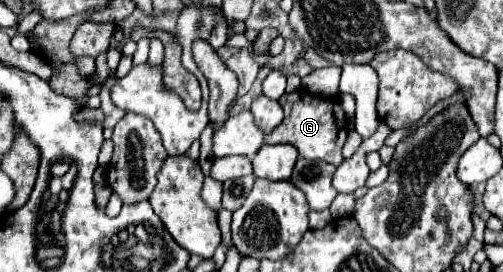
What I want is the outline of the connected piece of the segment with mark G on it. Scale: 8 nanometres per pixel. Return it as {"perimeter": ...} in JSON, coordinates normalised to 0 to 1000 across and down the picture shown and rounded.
{"perimeter":[[[590,327],[583,342],[567,342],[555,364],[567,438],[555,467],[547,467],[543,489],[527,504],[531,533],[551,533],[551,526],[579,526],[590,540],[594,570],[602,585],[638,585],[662,607],[678,599],[678,540],[690,511],[690,467],[670,445],[666,430],[666,379],[654,357],[626,357],[602,327]]]}

